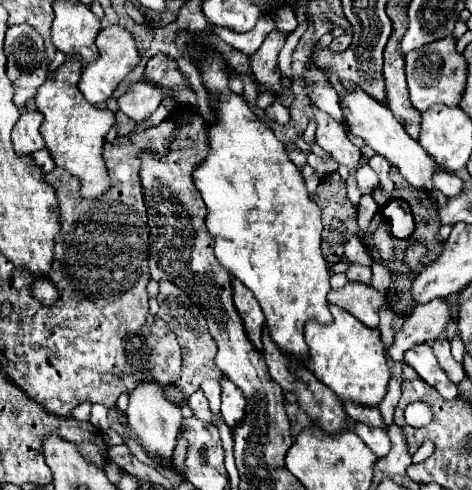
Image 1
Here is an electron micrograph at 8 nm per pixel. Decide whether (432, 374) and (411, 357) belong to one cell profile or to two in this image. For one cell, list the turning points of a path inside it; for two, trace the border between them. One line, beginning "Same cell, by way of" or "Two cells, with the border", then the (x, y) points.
Same cell, by way of (423, 367)

